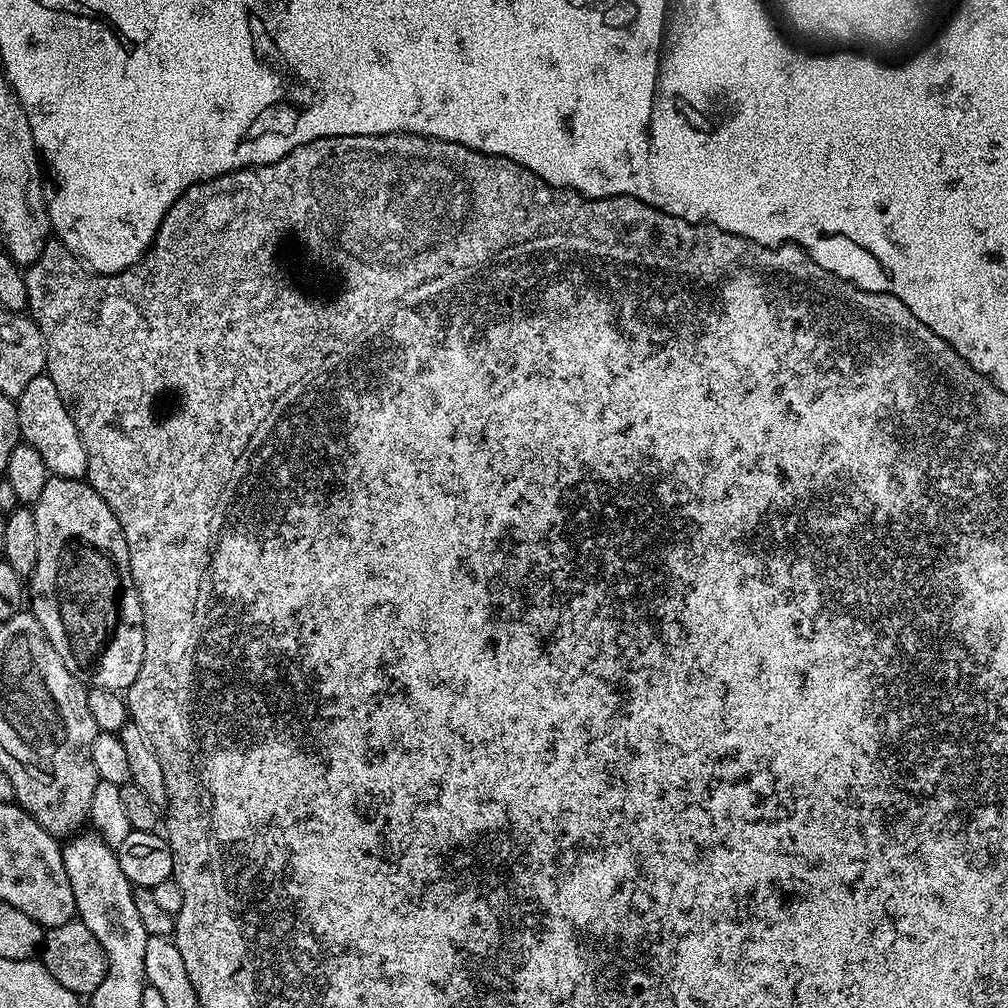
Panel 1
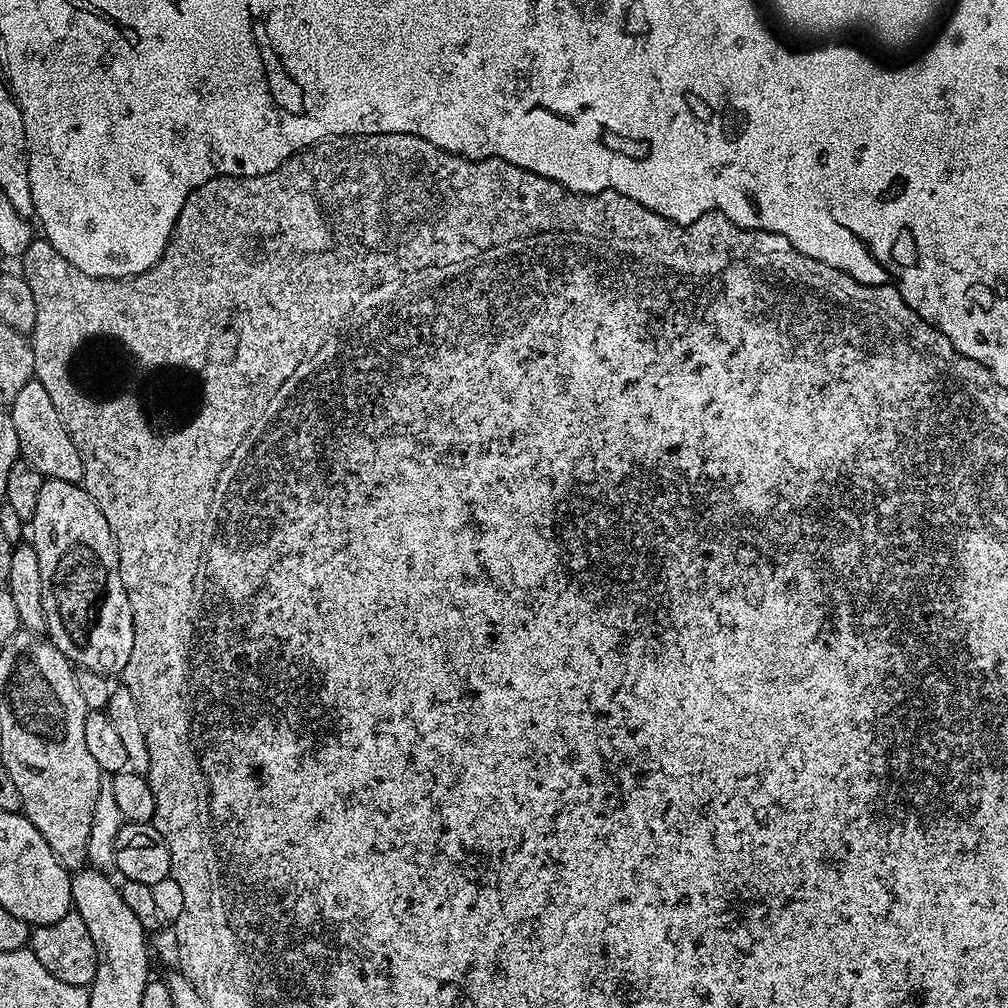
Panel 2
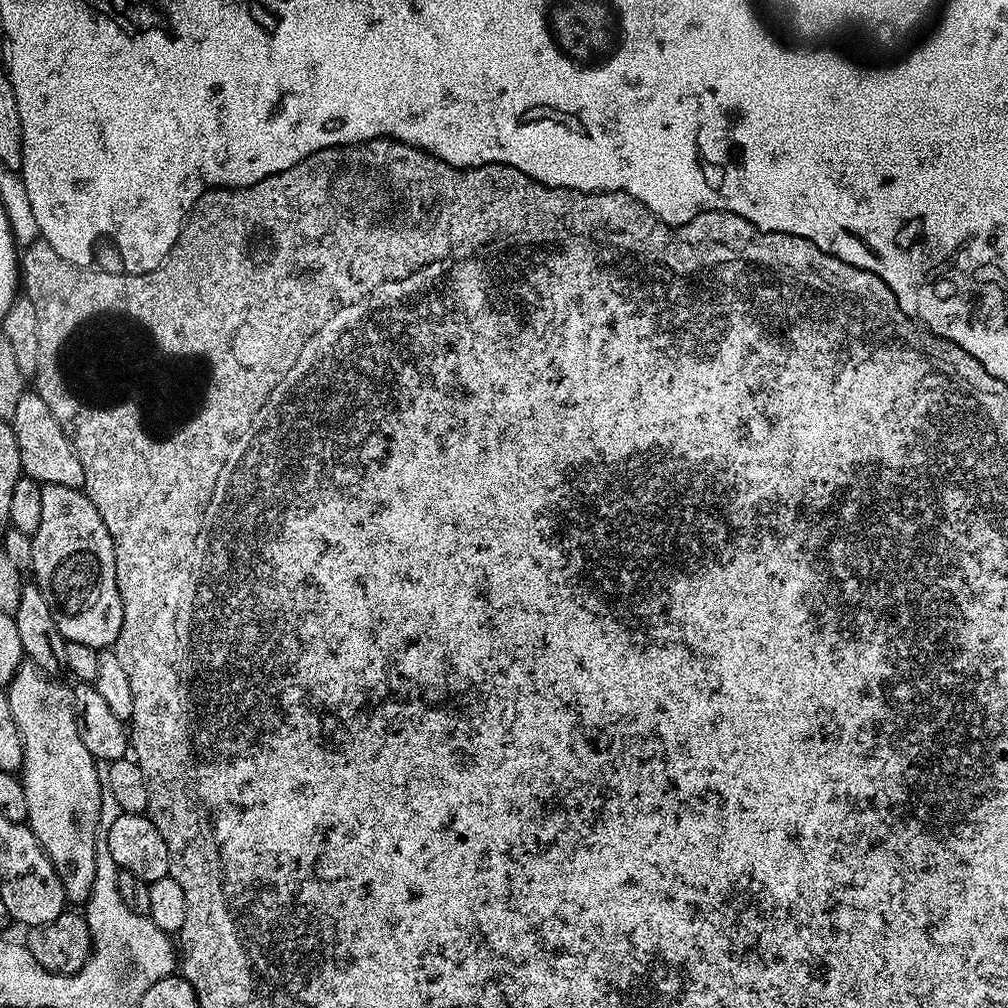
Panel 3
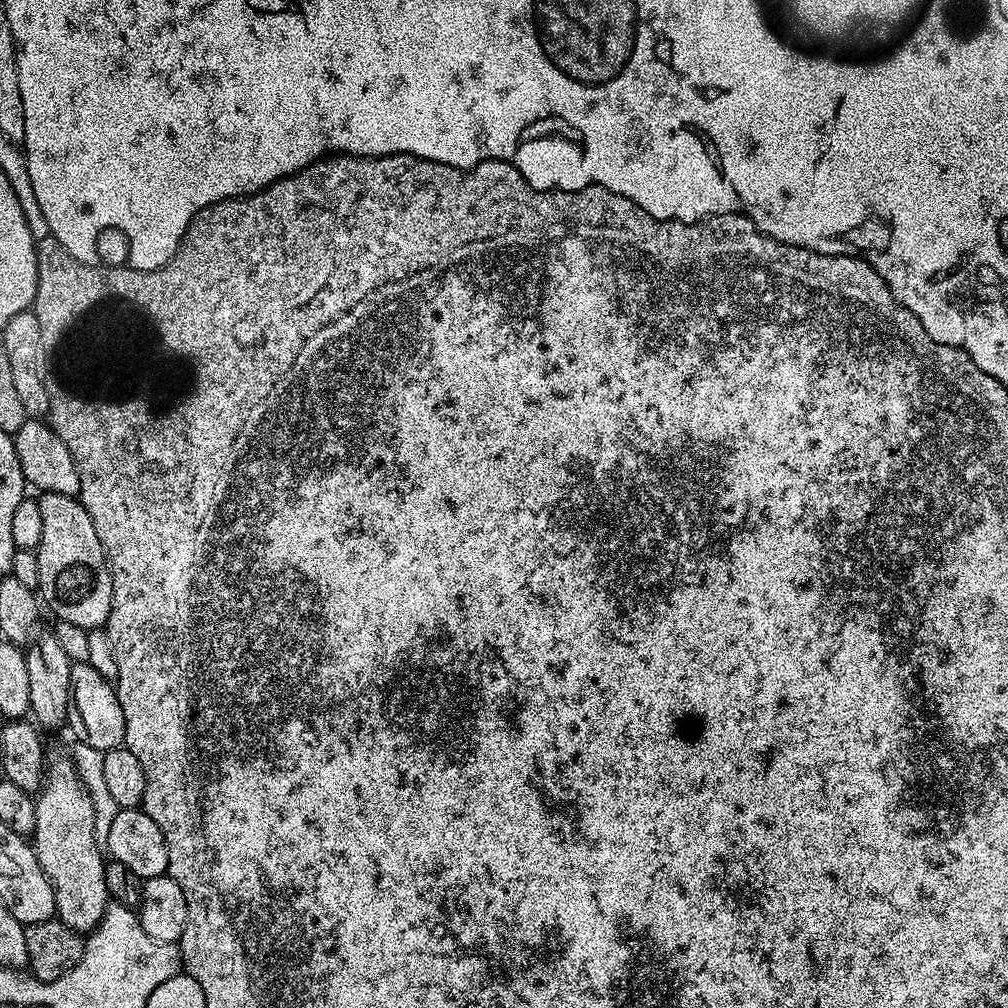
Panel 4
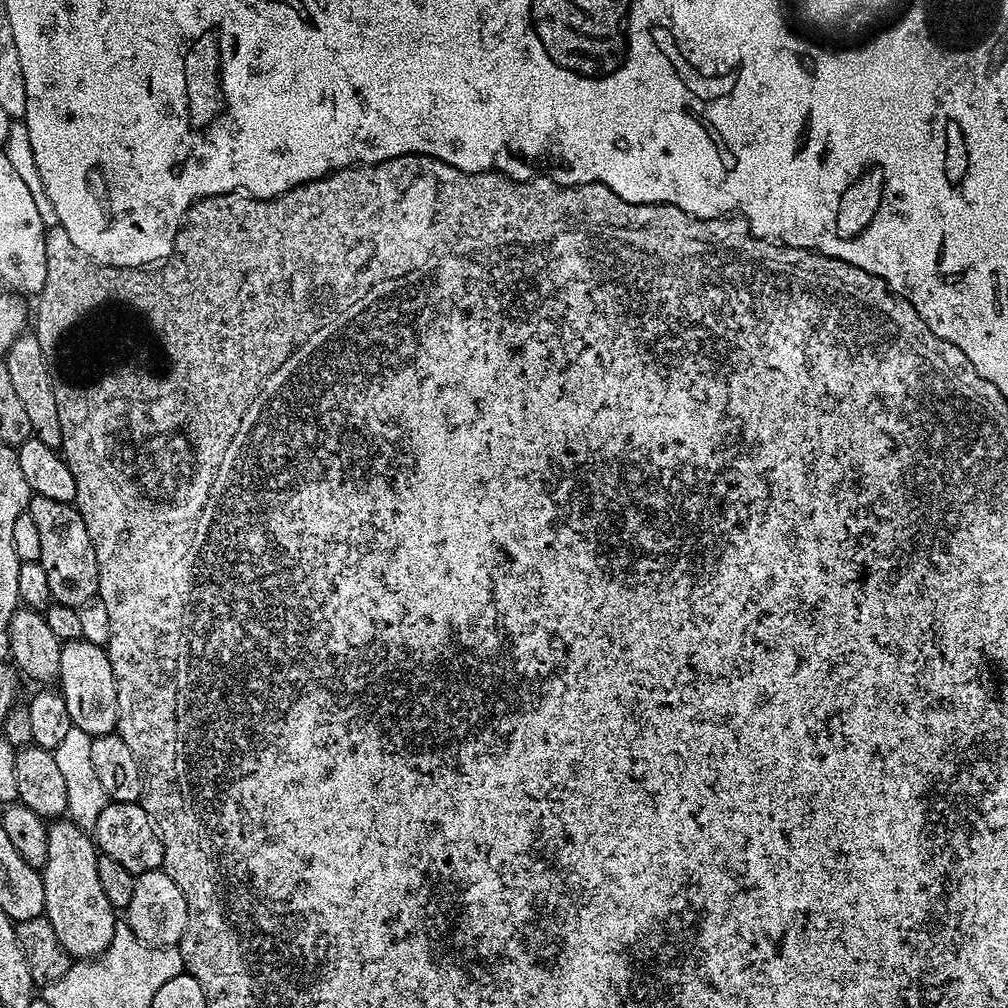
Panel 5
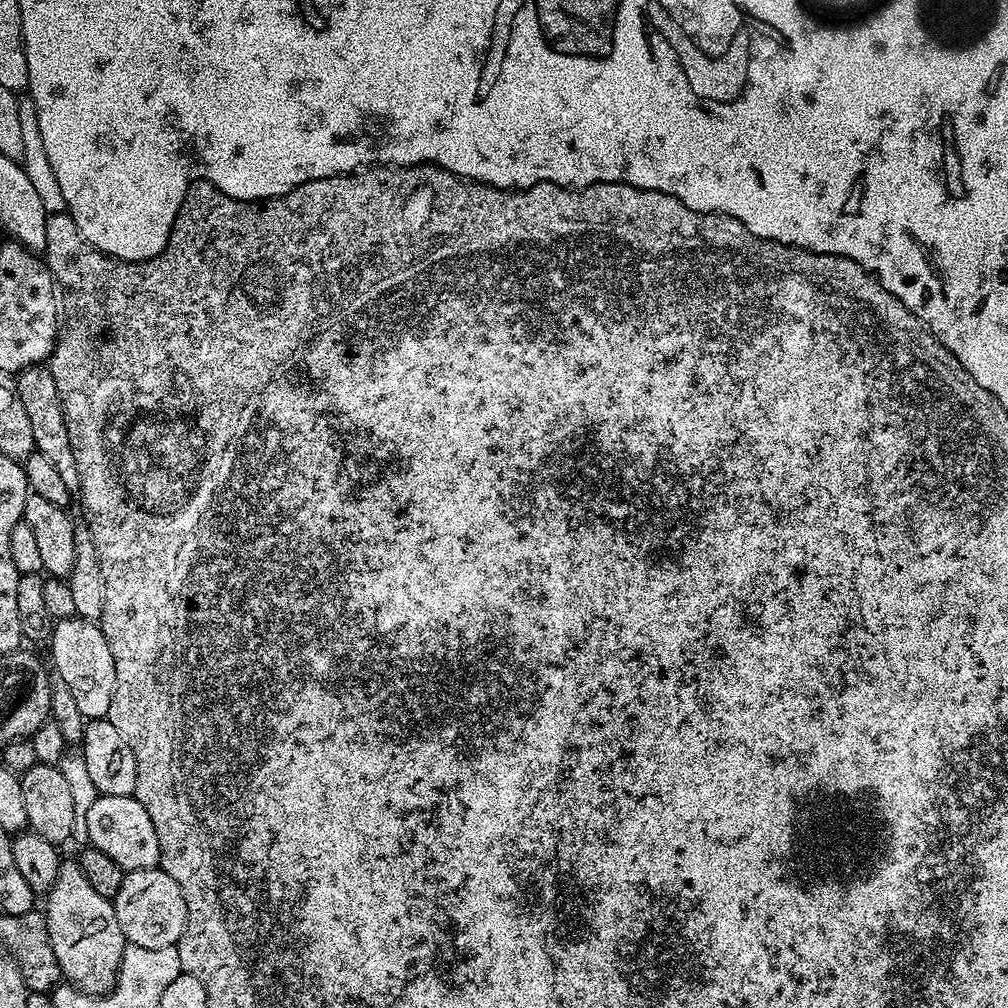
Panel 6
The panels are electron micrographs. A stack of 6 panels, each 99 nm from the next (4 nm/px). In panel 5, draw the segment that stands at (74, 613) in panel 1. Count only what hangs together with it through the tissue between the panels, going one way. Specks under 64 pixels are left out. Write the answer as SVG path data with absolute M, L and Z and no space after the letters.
M33 495L26 511L38 526L42 542L39 562L46 572L51 599L77 610L89 600L97 599L100 590L98 558L94 554L90 530L86 530L86 522L82 522L82 514L78 509L72 504L54 502L54 498Z

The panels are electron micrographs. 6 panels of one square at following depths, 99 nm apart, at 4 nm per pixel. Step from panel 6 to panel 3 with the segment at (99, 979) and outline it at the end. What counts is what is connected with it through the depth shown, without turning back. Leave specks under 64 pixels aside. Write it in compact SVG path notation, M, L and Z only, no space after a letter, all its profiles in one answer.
M25 662L14 674L6 689L14 722L18 722L18 734L24 743L22 779L26 790L26 821L34 838L44 847L58 878L62 882L65 901L80 904L92 895L96 851L94 838L100 821L100 779L96 769L98 761L82 743L76 721L76 701L71 687L67 688L55 675L42 671L37 664Z

